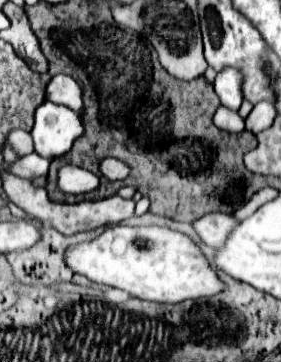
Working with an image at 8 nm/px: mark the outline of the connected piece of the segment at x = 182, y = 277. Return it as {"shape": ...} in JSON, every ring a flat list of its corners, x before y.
{"shape":[[112,225,90,241,66,247,64,261,74,273,94,283,118,287,144,301,180,303,186,299,210,297,224,289,224,283,220,283,200,249,186,235,168,227]]}

